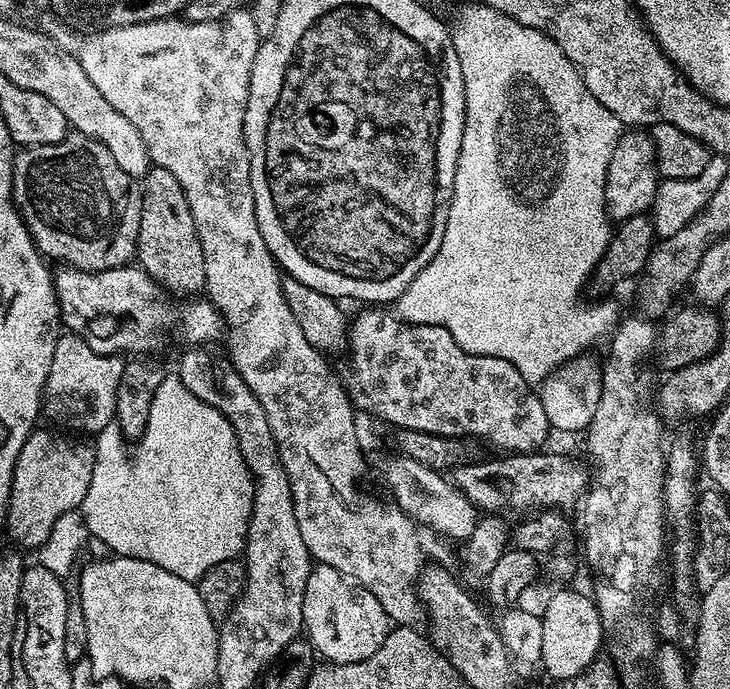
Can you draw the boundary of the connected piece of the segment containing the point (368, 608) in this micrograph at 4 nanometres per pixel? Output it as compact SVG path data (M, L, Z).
M316 564L308 575L303 595L303 622L311 647L321 659L334 664L353 664L370 658L392 629L389 616L374 594L325 564Z

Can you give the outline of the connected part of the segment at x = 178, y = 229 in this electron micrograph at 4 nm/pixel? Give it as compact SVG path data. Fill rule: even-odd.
M152 166L142 178L142 184L142 210L135 255L139 267L173 297L203 293L206 288L206 262L202 242L198 242L194 214L190 214L190 202L186 202L186 194L182 186L178 186L178 178L174 178L170 170Z

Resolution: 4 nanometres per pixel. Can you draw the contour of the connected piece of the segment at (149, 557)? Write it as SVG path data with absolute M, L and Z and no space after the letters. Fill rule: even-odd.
M168 374L165 375L164 380L162 383L160 383L158 390L154 394L152 405L150 406L150 414L148 415L148 424L146 427L144 427L143 432L139 433L137 440L140 441L137 442L136 449L134 449L132 452L132 464L128 464L128 452L126 449L124 449L123 439L125 440L125 437L122 435L119 427L117 427L115 423L106 425L105 428L103 428L103 430L95 437L96 444L94 443L94 451L96 453L96 461L94 462L94 474L92 475L92 481L90 482L90 490L86 490L86 498L84 499L84 503L81 504L78 509L81 515L84 516L85 525L88 527L89 537L91 537L93 541L95 541L95 539L101 540L101 542L109 548L109 553L115 554L117 556L129 556L135 560L145 560L151 564L157 564L158 566L165 568L165 570L167 570L167 572L170 574L174 574L183 580L191 580L193 582L199 582L199 580L206 574L206 570L210 570L214 566L218 566L218 562L226 562L227 560L237 559L237 557L239 557L244 551L246 537L248 535L248 523L250 522L250 514L252 513L252 503L254 502L254 486L256 483L252 481L252 471L246 466L246 462L242 458L240 447L236 441L236 435L234 434L234 430L230 426L228 419L225 418L225 416L222 415L220 411L214 406L207 404L206 402L202 402L194 394L190 394L190 390L186 390L186 386L184 383L182 383L182 381L180 381L179 375L172 374L171 376L171 374Z

